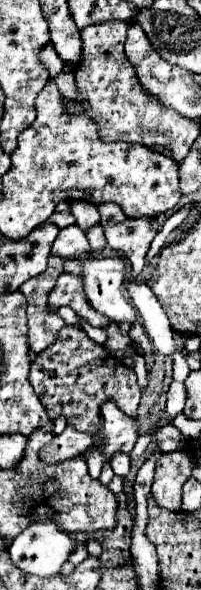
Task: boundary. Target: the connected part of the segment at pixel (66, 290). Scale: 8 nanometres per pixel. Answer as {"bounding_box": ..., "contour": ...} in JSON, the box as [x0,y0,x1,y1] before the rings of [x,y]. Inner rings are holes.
{"bounding_box":[48,275,110,327],"contour":[[[60,275],[54,289],[50,291],[48,305],[52,309],[58,309],[62,305],[72,307],[80,317],[84,317],[92,327],[106,327],[110,321],[104,315],[98,315],[98,311],[92,311],[88,307],[88,299],[84,299],[84,289],[80,279],[72,279],[72,275]]]}

